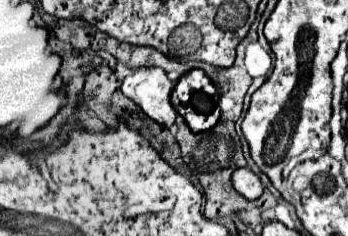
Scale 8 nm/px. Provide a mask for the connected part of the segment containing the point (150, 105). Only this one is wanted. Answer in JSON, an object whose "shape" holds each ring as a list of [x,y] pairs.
{"shape":[[[159,67],[135,69],[133,75],[123,79],[121,91],[129,99],[133,99],[145,111],[145,115],[149,115],[159,125],[167,129],[175,125],[177,111],[171,105],[173,83],[169,81],[163,69]]]}

